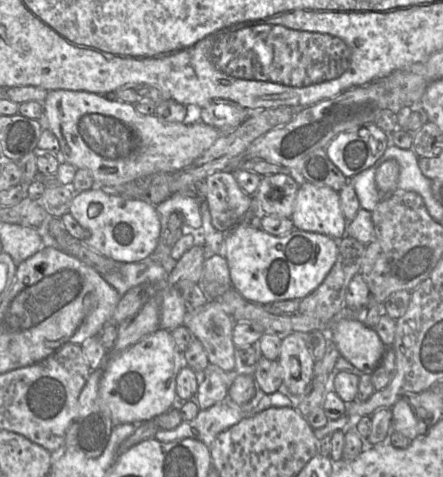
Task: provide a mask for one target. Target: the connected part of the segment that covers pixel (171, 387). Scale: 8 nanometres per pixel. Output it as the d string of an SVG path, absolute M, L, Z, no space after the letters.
M162 328L147 335L120 354L109 354L100 382L100 398L114 425L139 425L153 420L178 404L176 378L184 365L171 332Z

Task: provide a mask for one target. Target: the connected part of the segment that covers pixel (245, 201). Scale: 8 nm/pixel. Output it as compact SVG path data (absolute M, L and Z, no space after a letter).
M231 170L215 172L204 182L212 224L217 230L228 232L248 210L252 196L240 188Z

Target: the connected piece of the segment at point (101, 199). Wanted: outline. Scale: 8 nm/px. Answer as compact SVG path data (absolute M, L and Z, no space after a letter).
M94 186L89 190L75 192L69 211L79 224L89 231L90 236L85 243L93 250L116 262L142 261L149 257L158 245L161 232L159 216L155 206L146 201L115 195L99 186Z

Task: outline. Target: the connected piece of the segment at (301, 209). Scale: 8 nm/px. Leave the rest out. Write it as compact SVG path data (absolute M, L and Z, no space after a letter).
M308 181L299 186L293 213L294 228L317 232L336 240L346 236L348 221L341 210L339 193Z

